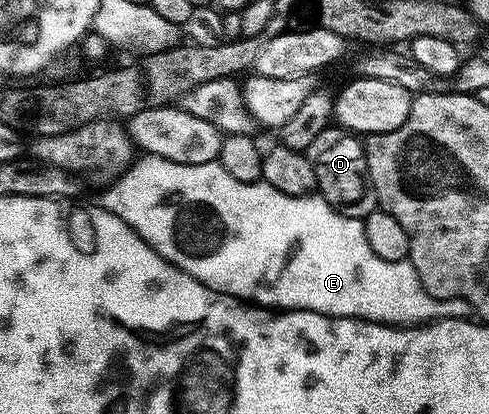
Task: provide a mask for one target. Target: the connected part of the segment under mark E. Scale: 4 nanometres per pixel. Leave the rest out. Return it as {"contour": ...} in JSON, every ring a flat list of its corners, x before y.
{"contour":[[142,155,133,162,133,165,134,167,116,185,107,187,100,198,102,208,119,217,124,223,128,223,128,227,136,230,150,244,150,248,156,250,166,261,172,262,175,267,192,275,210,289,238,297,247,303,269,307,275,311,307,309,313,313,326,313,329,317,357,317,359,321,377,321,379,325,395,327,417,327,435,319,466,319,471,316,470,304,464,299,453,297,450,301,438,301,432,295,428,295,428,291,424,291,409,260,385,261,380,259,380,255,376,255,372,251,372,247,368,247,368,239,364,235,362,221,356,217,345,217,343,213,337,213,322,197,284,195,284,191,276,191,276,187,267,185,263,180,240,183,236,179,232,179,232,175,228,175,228,171,224,171,224,167,217,161,185,165,184,163,172,163,168,159]]}

